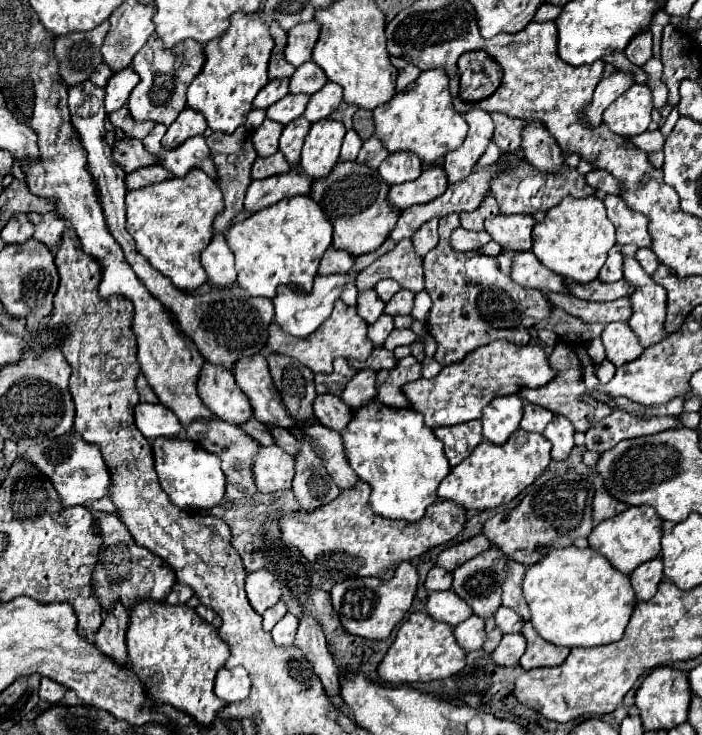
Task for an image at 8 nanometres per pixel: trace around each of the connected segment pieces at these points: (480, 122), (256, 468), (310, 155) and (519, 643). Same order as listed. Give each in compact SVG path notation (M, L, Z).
M475 107L469 113L465 113L465 121L469 123L467 139L457 151L445 155L443 167L449 175L449 183L457 183L459 179L465 179L473 171L475 163L485 153L493 135L493 121L487 111Z
M259 447L253 463L253 477L261 493L275 493L291 489L295 475L295 459L281 451L281 447Z
M325 119L313 123L309 135L305 137L303 153L299 159L301 169L313 179L323 179L329 175L333 165L339 161L339 147L343 137L345 127L337 121Z
M521 633L503 635L501 643L493 651L493 661L497 665L519 665L523 651L525 651L525 637Z

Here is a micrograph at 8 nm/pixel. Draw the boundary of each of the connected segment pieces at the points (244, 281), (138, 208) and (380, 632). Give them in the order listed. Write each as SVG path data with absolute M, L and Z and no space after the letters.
M305 195L283 199L281 203L267 207L257 215L251 215L243 223L233 225L227 233L227 243L235 255L235 265L239 273L237 283L253 297L275 297L279 285L293 287L293 291L311 291L313 281L317 277L319 261L323 253L331 247L331 239L333 239L331 223L325 219L325 213L321 211L321 207L317 207L317 203L313 203L313 199Z
M199 169L185 177L167 179L127 193L127 231L135 239L137 251L181 291L195 291L207 281L199 263L201 251L213 239L213 221L223 211L219 185Z
M401 563L395 571L395 577L389 581L381 581L377 577L363 577L363 579L347 579L343 583L337 583L331 591L333 607L341 617L343 627L359 637L365 639L387 639L395 625L405 617L409 611L413 597L417 593L419 573L415 565Z

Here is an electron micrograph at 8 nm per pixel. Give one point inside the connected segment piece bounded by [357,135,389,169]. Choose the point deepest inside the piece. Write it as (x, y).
(371, 153)

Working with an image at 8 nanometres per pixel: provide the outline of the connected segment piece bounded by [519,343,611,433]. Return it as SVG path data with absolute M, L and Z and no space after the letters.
M559 343L551 353L549 363L551 363L553 369L559 371L557 377L553 381L549 381L545 387L539 387L539 389L527 389L525 387L525 389L521 389L521 393L519 393L521 399L525 397L529 403L541 405L541 407L545 407L545 409L549 409L549 411L553 411L557 415L565 415L575 425L575 429L581 431L581 433L589 431L589 427L593 427L593 423L597 423L605 415L609 415L611 407L607 403L595 401L591 395L585 395L587 389L585 389L585 383L583 383L583 363L575 355L575 367L573 367L573 351L567 345Z

